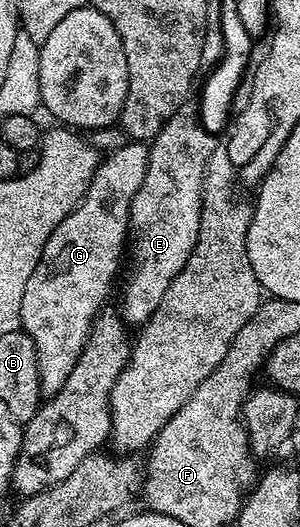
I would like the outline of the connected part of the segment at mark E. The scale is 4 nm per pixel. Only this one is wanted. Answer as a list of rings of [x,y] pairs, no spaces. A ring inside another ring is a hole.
[[[194,103],[182,104],[165,122],[161,134],[149,144],[149,166],[141,190],[133,194],[129,225],[129,264],[131,273],[123,284],[118,311],[131,326],[143,325],[157,310],[169,282],[181,274],[201,230],[203,179],[207,163],[217,151],[216,137],[206,132]]]

